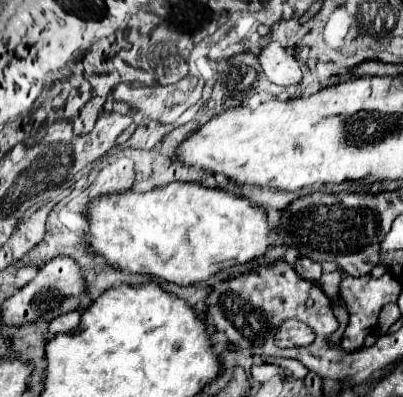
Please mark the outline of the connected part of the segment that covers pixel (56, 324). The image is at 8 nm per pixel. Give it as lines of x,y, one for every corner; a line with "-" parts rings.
74,310
74,312
62,314
60,318
54,318
48,324
48,334
54,336
54,334
60,334
60,332
72,332
72,330
78,328
78,324
80,324
80,310

